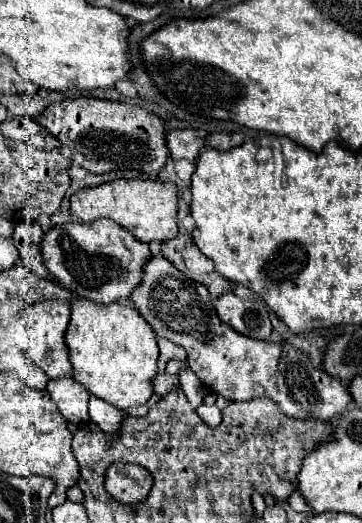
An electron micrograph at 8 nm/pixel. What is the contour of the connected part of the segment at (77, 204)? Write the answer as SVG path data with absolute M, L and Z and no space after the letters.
M112 180L96 188L78 190L70 200L70 212L82 222L110 218L130 230L140 242L164 242L178 234L178 188L160 180Z

